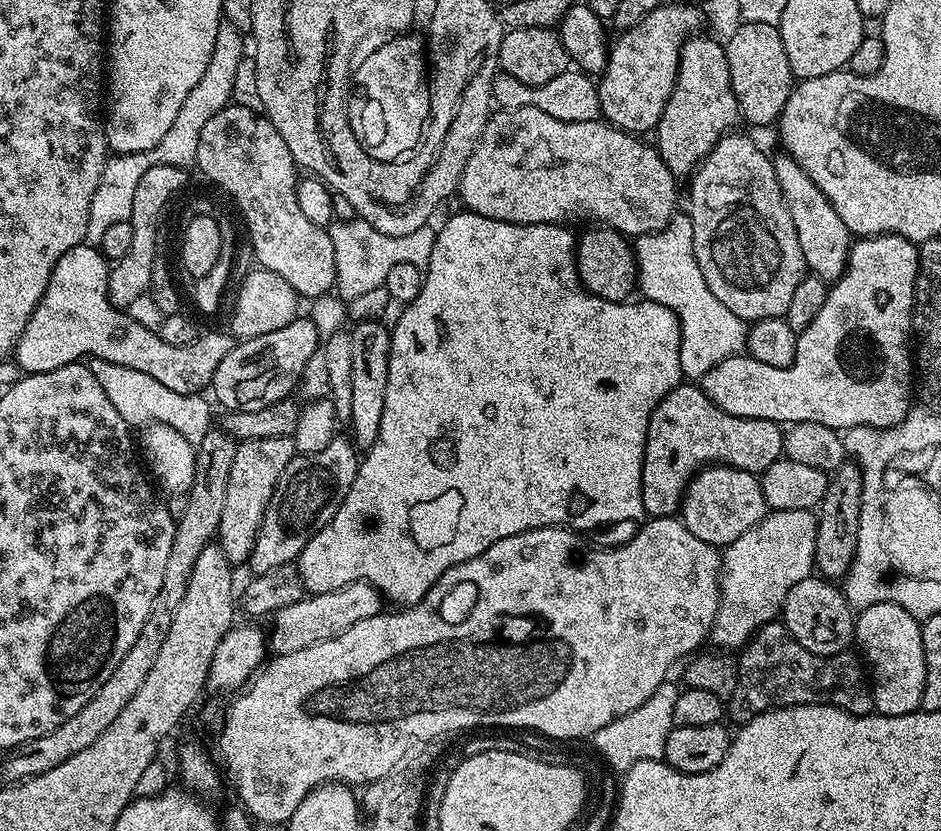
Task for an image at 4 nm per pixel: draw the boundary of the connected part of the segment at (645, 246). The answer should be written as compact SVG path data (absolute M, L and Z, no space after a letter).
M675 214L664 229L635 237L634 251L638 269L638 292L645 300L653 300L666 306L680 320L680 365L689 381L699 382L712 367L731 356L741 355L748 346L749 325L734 310L730 310L706 286L702 270L698 270L698 258L694 258L694 226L687 214Z

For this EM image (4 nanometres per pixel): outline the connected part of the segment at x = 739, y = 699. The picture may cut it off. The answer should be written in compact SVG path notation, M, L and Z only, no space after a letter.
M779 619L770 621L769 624L762 626L756 632L755 636L753 636L752 639L744 645L742 651L739 653L738 686L734 686L734 694L726 702L726 716L729 721L731 719L733 720L733 725L739 726L741 724L745 724L746 722L750 722L758 714L762 714L763 712L770 712L773 708L793 708L794 706L802 706L803 704L829 704L830 706L834 706L835 708L846 710L847 712L854 714L855 716L873 715L874 698L872 697L870 676L866 671L865 665L862 663L861 657L857 655L855 651L849 650L846 652L839 652L838 654L834 654L833 656L819 656L818 654L814 654L810 650L806 650L806 646L799 644L799 642L795 640L793 636L782 634L781 628L782 624Z

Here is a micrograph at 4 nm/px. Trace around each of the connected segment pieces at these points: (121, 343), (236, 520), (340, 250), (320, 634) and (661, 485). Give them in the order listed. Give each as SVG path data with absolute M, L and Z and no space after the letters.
M87 242L66 250L66 254L58 258L50 274L50 282L34 314L30 314L14 349L14 359L21 373L49 372L67 364L75 364L81 358L95 358L118 366L142 370L142 374L150 374L154 382L162 382L166 390L174 390L174 394L194 396L203 393L211 385L212 375L218 370L222 358L230 354L234 346L233 337L227 331L224 331L225 333L201 331L196 340L190 342L190 346L170 346L161 338L159 331L142 326L142 322L134 322L134 318L130 318L127 311L114 307L108 301L109 271L108 257L99 247Z
M293 437L254 438L237 443L234 463L230 465L230 482L226 482L226 503L222 510L222 522L216 535L222 554L226 554L229 565L247 565L266 514L266 506L276 489L282 470L297 455Z
M359 216L348 221L333 221L328 229L331 234L331 241L334 242L336 272L334 288L337 295L346 302L362 296L374 287L383 286L386 275L389 274L391 267L395 266L398 262L410 262L411 265L425 269L429 264L430 255L433 254L437 233L437 229L427 223L419 227L418 230L414 230L411 234L382 234L377 225L369 223Z
M364 580L345 588L335 588L326 594L305 595L303 600L294 602L294 606L286 606L271 617L271 651L277 656L285 656L294 654L294 650L306 650L306 646L314 646L314 642L338 638L338 634L350 630L350 626L363 622L365 618L374 618L380 611L382 597L379 590Z
M681 382L662 397L650 414L642 462L642 506L645 513L652 518L676 516L688 483L705 466L725 464L727 468L764 473L775 460L784 456L784 434L785 429L772 420L738 418L734 414L726 414L726 410L714 406L714 402L710 402L710 398L706 398L704 391L695 383Z

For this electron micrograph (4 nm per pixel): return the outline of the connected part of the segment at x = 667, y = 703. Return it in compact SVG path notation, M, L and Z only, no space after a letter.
M666 682L650 694L650 698L638 706L636 710L616 718L614 722L602 726L595 732L592 743L602 754L603 758L618 772L625 772L628 768L642 760L661 760L664 757L666 738L670 730L675 727L673 722L674 705L678 702L681 689Z

